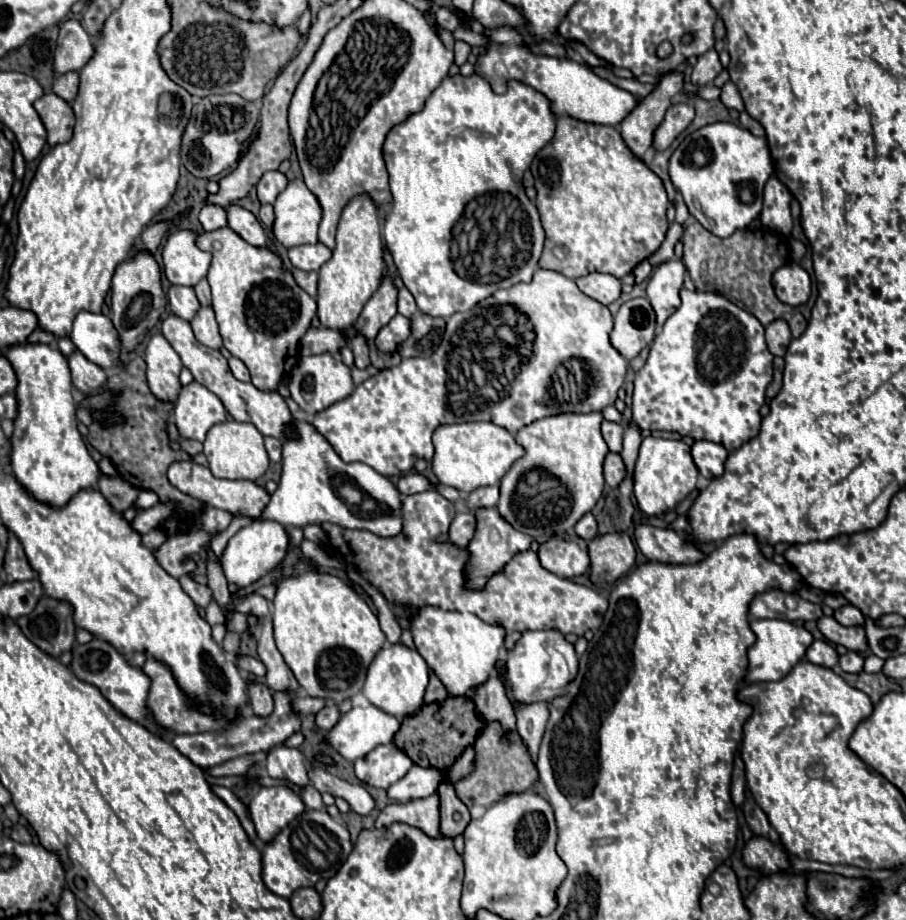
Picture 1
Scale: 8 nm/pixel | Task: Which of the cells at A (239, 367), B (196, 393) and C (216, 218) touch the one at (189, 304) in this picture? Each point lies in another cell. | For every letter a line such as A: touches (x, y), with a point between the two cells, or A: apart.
A: apart
B: apart
C: apart

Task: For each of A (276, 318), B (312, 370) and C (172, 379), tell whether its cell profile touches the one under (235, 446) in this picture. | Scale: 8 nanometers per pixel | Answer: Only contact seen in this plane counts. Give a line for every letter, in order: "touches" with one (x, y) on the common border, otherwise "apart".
A: apart
B: apart
C: apart

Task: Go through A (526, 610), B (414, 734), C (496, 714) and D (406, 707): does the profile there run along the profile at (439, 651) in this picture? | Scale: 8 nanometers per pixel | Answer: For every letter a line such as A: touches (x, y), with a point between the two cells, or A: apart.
A: touches (464, 612)
B: touches (459, 695)
C: touches (481, 682)
D: touches (423, 658)

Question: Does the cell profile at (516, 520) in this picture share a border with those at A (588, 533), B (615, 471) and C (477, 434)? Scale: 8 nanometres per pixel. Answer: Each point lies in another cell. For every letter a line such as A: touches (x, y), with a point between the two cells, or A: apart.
A: touches (580, 518)
B: touches (602, 470)
C: touches (517, 460)

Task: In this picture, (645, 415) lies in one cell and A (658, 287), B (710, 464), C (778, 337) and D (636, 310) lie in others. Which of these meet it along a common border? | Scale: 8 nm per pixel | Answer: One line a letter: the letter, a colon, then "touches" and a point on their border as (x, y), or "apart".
A: touches (675, 310)
B: touches (714, 442)
C: touches (766, 343)
D: touches (654, 338)

